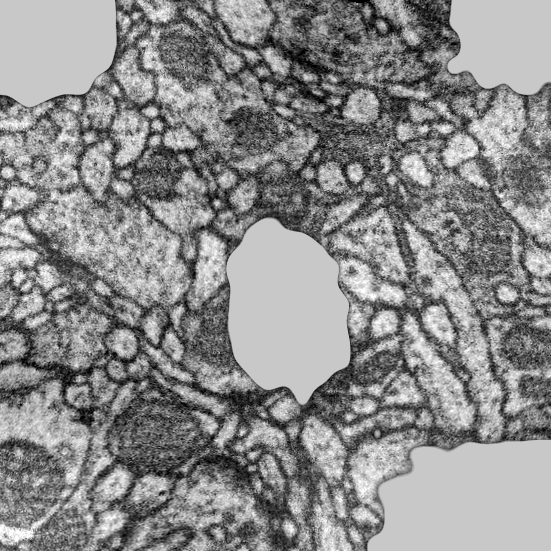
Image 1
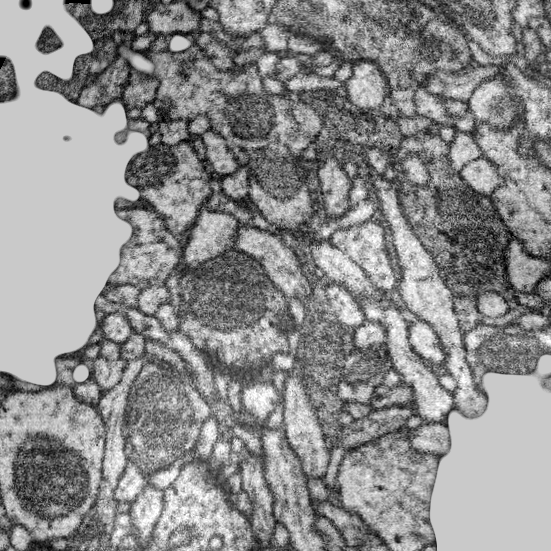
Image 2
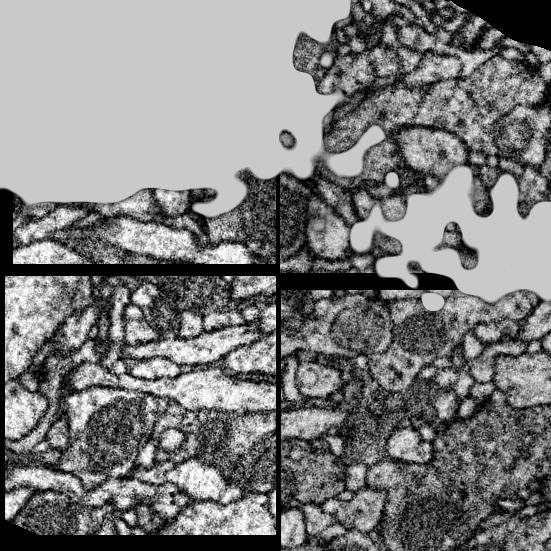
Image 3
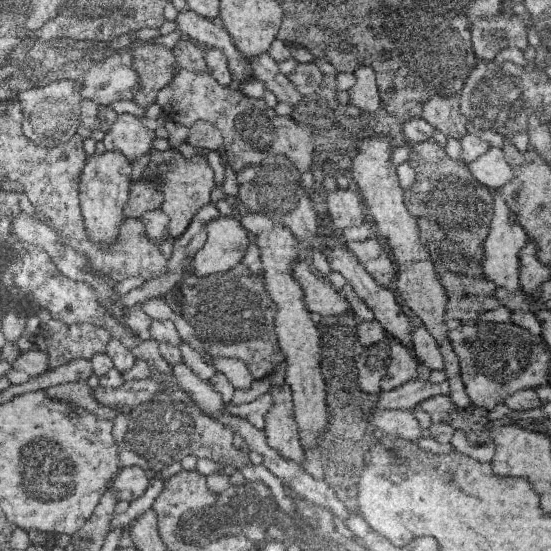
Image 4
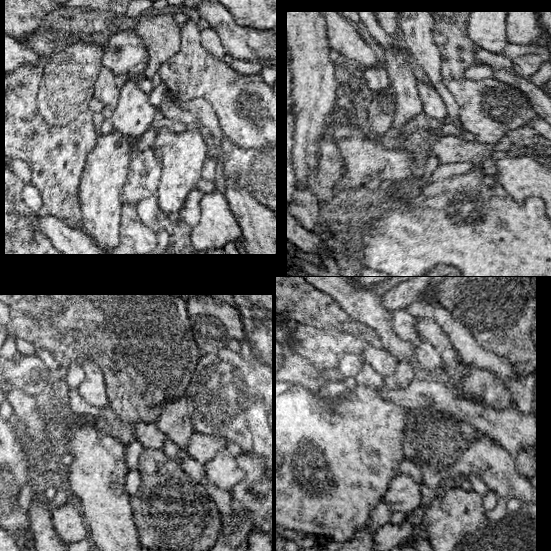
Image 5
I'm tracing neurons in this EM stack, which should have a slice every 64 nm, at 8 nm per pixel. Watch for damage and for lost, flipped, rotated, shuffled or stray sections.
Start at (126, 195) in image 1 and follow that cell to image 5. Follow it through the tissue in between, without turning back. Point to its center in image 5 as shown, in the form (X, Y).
(493, 292)

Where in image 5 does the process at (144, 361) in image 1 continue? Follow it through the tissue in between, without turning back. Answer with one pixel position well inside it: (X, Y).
(404, 373)

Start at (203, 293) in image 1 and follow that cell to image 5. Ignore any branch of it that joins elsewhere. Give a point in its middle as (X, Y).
(218, 226)

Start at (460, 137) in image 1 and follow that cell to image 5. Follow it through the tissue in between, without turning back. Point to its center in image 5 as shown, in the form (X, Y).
(204, 448)

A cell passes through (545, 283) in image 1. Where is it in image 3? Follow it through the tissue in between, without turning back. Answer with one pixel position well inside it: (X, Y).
(155, 475)

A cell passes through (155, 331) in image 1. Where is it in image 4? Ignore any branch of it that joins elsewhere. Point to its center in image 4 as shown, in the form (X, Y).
(162, 330)

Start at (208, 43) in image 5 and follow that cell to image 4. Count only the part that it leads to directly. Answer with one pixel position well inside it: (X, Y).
(217, 63)

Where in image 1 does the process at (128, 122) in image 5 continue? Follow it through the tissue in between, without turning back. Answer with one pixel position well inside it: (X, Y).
(130, 132)

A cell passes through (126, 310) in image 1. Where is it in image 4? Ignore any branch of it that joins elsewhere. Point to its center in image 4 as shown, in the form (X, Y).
(136, 320)

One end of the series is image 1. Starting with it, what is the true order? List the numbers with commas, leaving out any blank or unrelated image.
1, 2, 3, 4, 5

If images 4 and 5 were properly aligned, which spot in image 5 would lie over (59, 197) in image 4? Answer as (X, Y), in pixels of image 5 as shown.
(62, 180)

